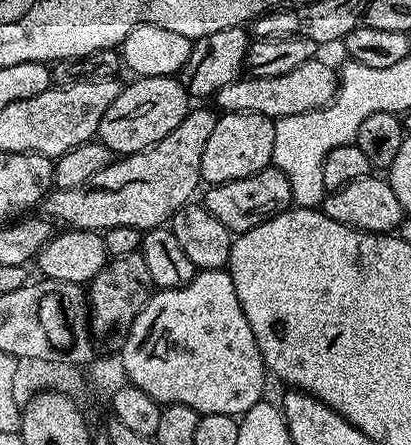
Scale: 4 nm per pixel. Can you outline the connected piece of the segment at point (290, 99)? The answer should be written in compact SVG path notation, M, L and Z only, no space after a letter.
M322 59L309 63L301 63L286 75L272 75L270 79L244 75L238 81L229 83L229 87L221 87L213 98L213 105L220 114L256 113L272 119L285 115L305 115L305 111L313 111L328 105L335 92L339 90L339 73Z

